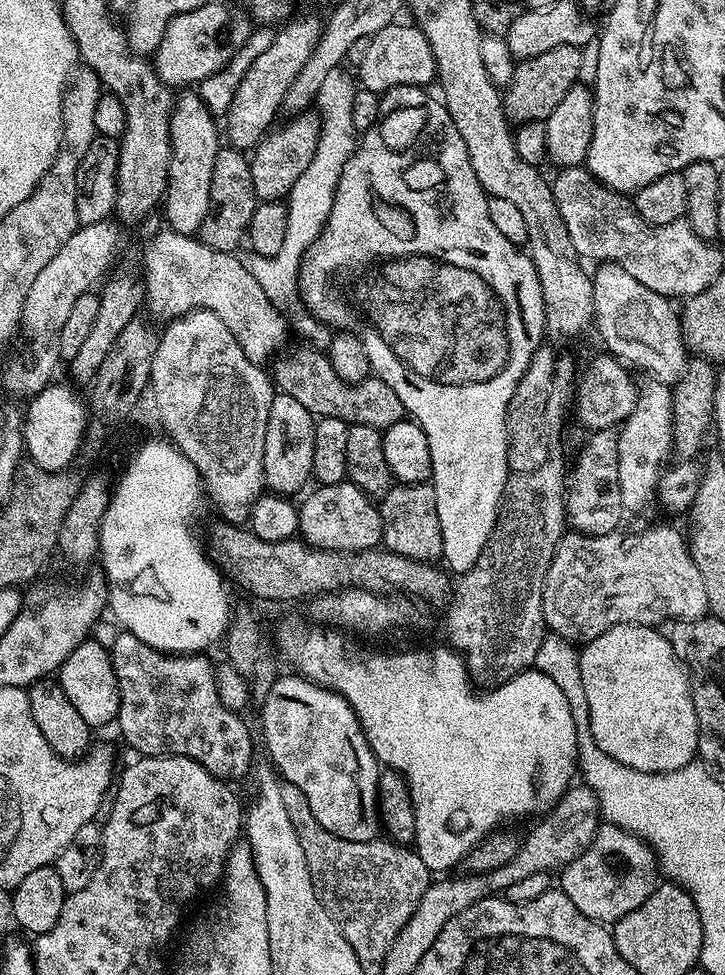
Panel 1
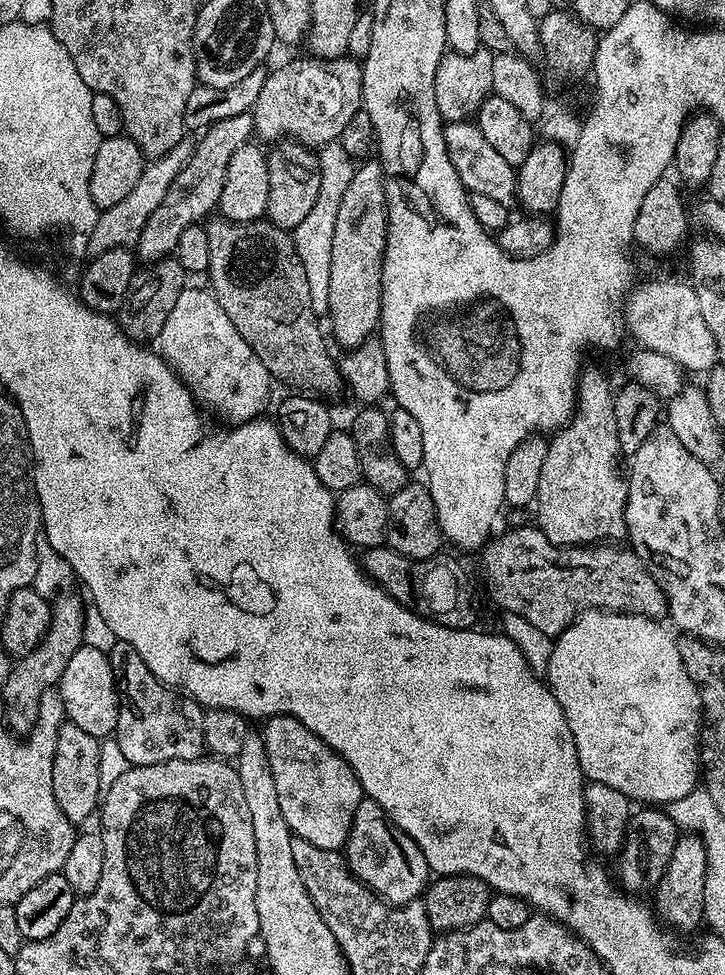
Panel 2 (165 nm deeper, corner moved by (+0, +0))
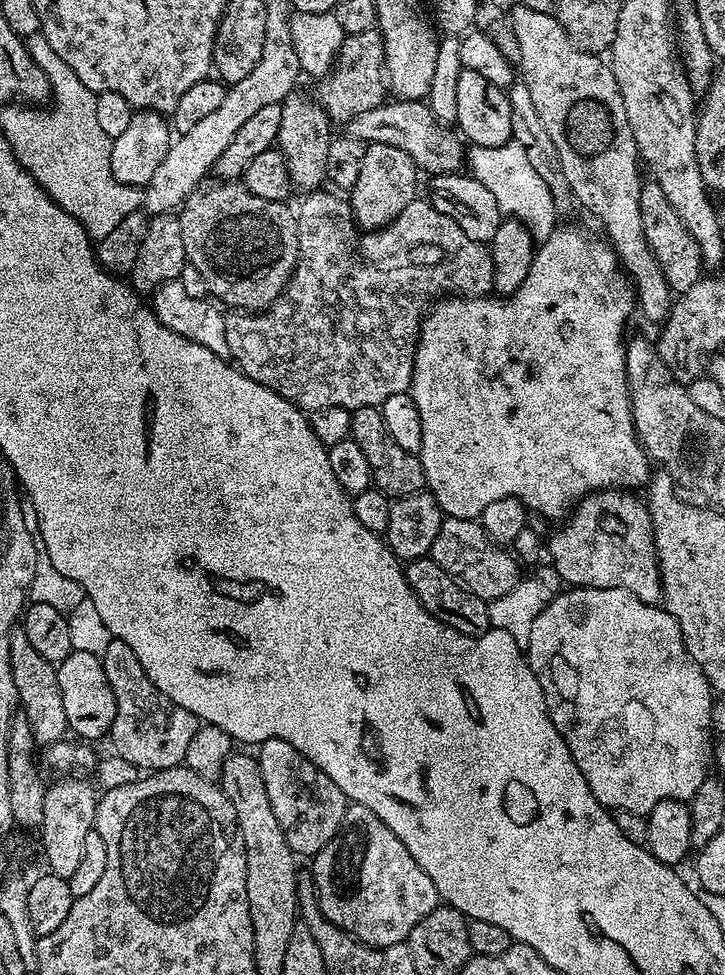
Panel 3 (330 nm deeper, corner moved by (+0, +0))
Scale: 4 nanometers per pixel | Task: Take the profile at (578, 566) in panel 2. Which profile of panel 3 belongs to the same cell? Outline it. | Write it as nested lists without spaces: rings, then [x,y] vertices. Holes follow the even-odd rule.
[[[449,516],[442,522],[442,530],[438,530],[438,538],[434,538],[430,558],[450,574],[450,578],[457,580],[467,592],[478,594],[478,598],[483,600],[497,600],[502,598],[522,579],[522,568],[515,555],[507,547],[494,544],[484,533],[483,526],[476,520],[463,520],[457,516]]]

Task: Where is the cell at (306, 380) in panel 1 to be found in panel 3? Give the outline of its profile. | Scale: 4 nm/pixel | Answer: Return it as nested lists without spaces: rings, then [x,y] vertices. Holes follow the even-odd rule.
[[[205,182],[200,187],[195,188],[189,196],[184,199],[182,207],[179,209],[178,217],[182,226],[182,241],[185,247],[185,258],[187,263],[194,266],[194,270],[198,270],[205,278],[206,286],[209,293],[225,309],[239,310],[246,313],[262,312],[270,307],[274,301],[279,298],[288,286],[288,280],[292,276],[292,272],[296,269],[296,261],[298,260],[298,226],[296,225],[296,217],[293,209],[288,209],[287,203],[278,200],[267,200],[266,198],[258,198],[258,194],[250,194],[250,190],[244,188],[240,182]]]

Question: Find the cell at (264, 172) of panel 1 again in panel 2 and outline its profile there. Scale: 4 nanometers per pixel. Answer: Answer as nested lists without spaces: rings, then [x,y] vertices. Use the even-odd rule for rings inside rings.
[[[347,54],[333,60],[307,59],[292,60],[281,68],[273,67],[266,82],[262,82],[262,91],[251,110],[252,127],[261,141],[291,138],[319,150],[325,144],[339,141],[350,118],[361,111],[364,87],[359,59]]]

